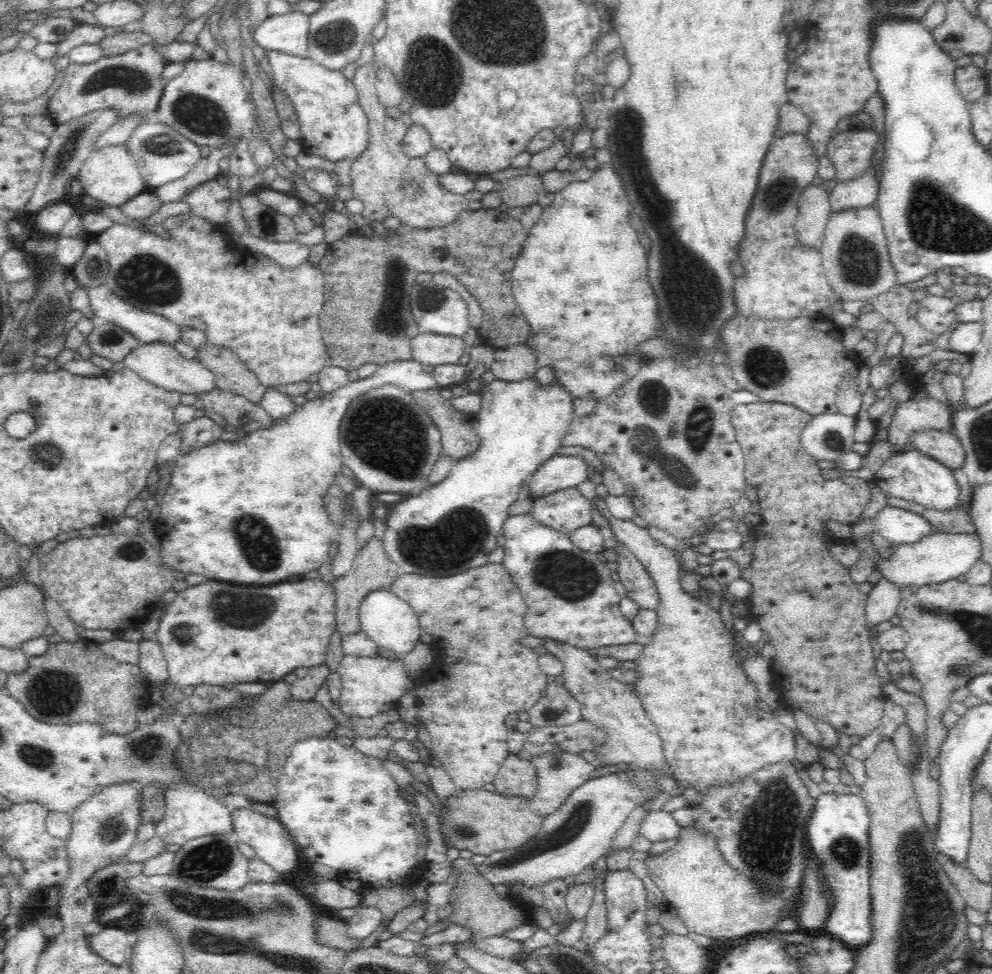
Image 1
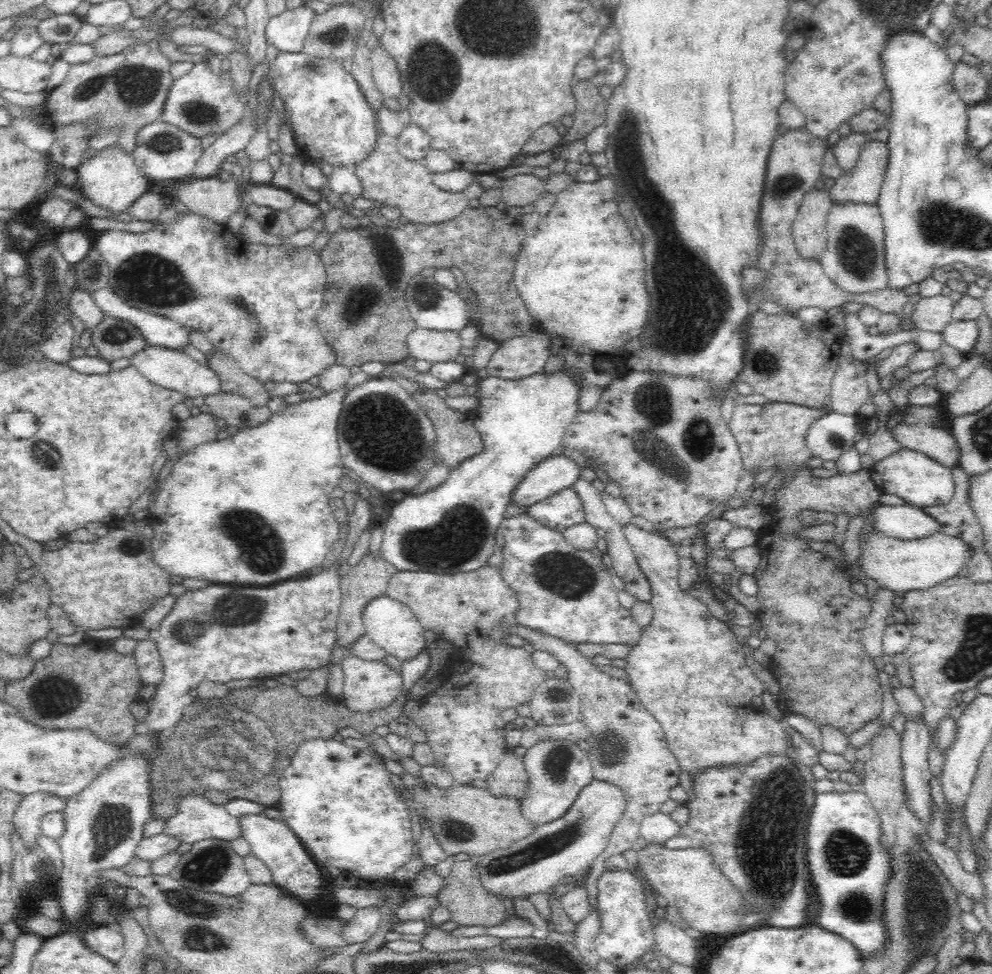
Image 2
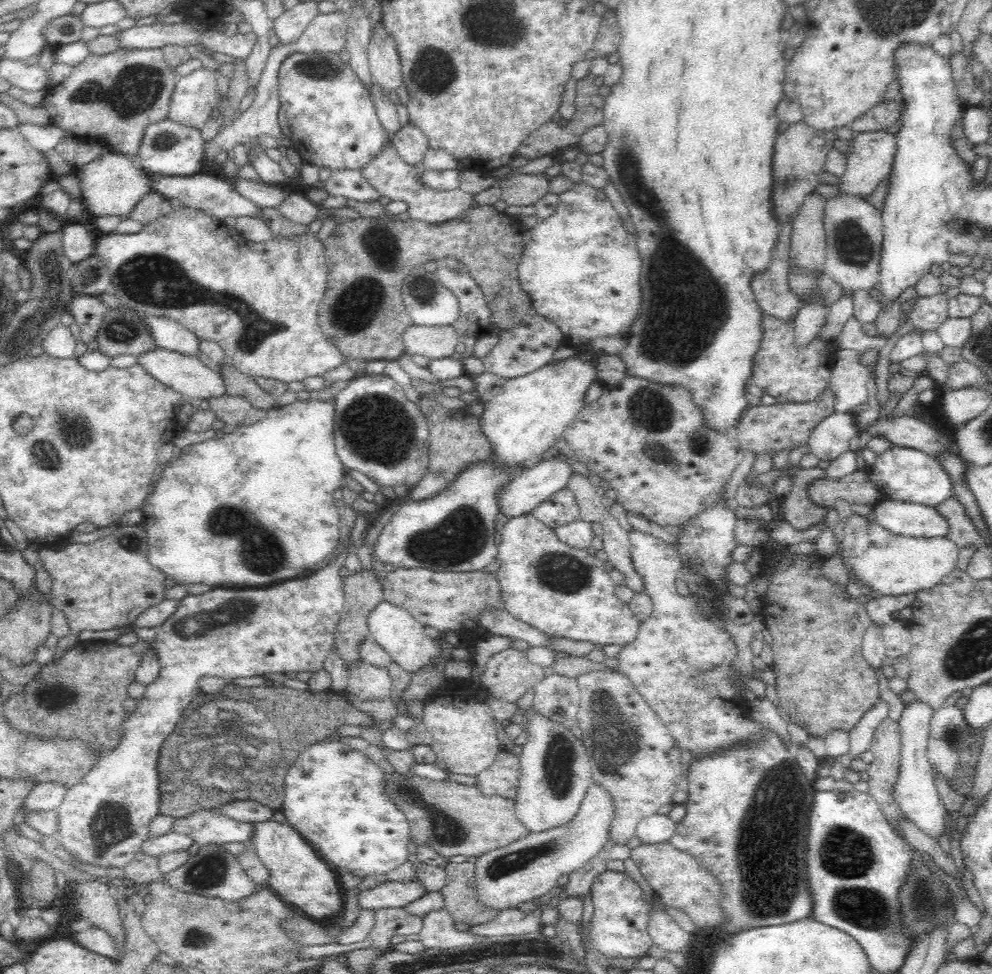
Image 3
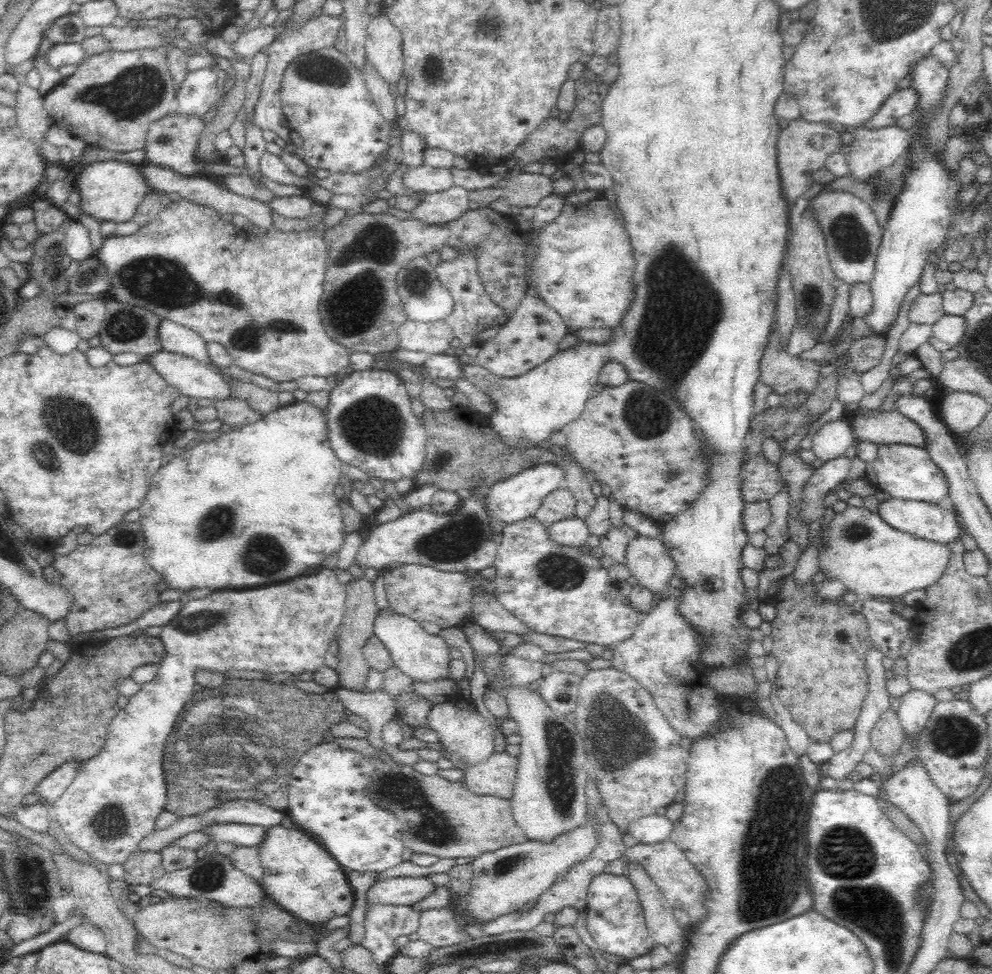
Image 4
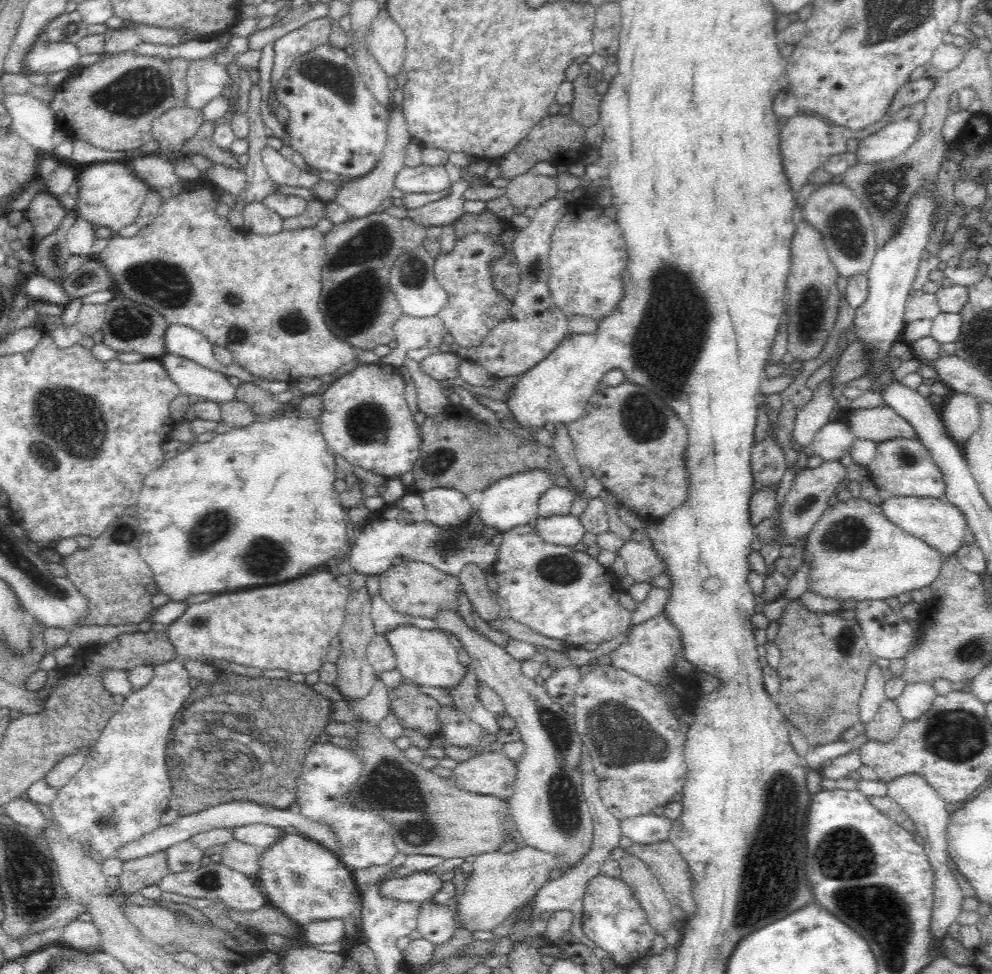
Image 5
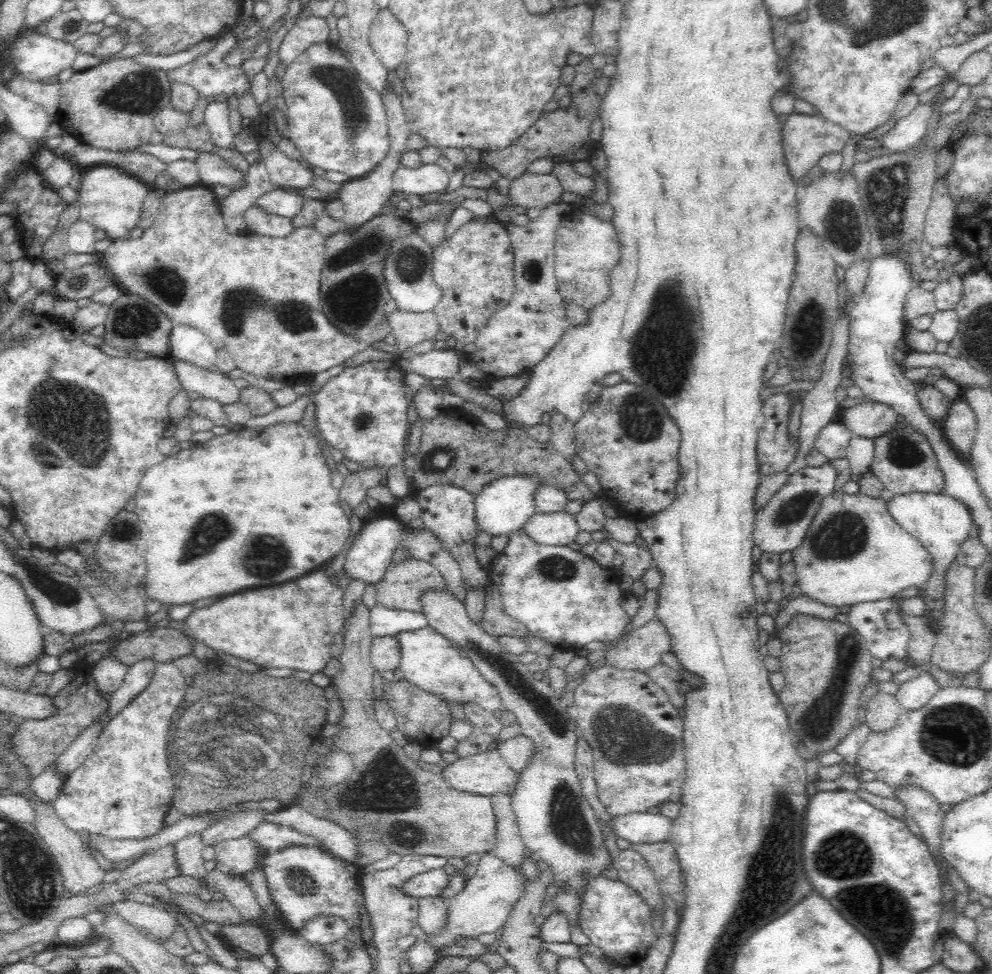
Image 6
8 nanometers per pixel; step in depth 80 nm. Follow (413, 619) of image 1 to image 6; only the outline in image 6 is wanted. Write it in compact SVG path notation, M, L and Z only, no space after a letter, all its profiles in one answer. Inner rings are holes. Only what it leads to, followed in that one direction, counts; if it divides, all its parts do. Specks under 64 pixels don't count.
M432 627L404 630L394 634L400 645L398 674L422 690L440 699L462 703L476 703L484 710L495 712L504 709L500 693L488 683L469 658L460 655L460 648Z

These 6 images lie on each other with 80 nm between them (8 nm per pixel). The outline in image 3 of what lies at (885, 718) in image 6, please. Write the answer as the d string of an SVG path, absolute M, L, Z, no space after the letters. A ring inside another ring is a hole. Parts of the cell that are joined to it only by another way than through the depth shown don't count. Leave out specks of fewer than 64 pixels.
M890 717L884 719L878 725L876 732L874 733L869 751L873 754L873 760L868 763L868 766L863 773L863 777L866 778L866 783L868 783L867 793L876 800L878 807L880 807L880 811L882 811L882 815L886 817L888 825L896 831L896 835L902 839L906 839L899 822L902 819L907 819L907 817L905 816L904 811L899 808L899 804L896 802L893 795L894 785L901 765L901 736L899 723L892 721Z

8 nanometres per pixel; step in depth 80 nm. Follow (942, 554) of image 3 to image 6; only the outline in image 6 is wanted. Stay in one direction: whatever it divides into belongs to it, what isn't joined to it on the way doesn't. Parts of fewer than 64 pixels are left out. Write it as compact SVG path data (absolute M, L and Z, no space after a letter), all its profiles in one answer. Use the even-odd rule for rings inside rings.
M841 491L824 500L803 543L793 550L793 559L796 563L797 592L837 607L892 598L910 586L922 588L934 570L929 550L890 516L886 501L880 497L868 498L861 493L843 494Z

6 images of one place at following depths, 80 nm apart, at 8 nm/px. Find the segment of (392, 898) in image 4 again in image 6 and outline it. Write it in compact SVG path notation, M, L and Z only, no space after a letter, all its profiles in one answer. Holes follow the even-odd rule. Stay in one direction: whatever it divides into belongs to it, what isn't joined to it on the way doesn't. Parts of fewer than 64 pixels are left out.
M442 865L435 869L424 871L412 876L410 880L406 880L400 887L400 893L403 896L410 896L417 900L422 898L430 898L439 896L440 892L446 884L448 884L449 877L442 868Z

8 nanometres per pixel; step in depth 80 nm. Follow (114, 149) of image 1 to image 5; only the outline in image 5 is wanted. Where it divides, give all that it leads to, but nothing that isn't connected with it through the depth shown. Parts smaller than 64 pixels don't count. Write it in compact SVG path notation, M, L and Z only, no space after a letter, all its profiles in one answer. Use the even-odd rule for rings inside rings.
M101 161L92 163L84 172L80 172L77 176L79 193L77 194L77 216L79 219L86 220L91 225L99 227L108 227L116 234L120 229L133 224L136 216L146 195L150 191L147 185L128 165L125 161Z

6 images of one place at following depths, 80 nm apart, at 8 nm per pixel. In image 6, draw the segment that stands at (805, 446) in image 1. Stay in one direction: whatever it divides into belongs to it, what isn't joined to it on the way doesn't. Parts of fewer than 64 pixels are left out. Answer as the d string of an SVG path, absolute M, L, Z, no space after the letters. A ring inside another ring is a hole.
M831 422L822 428L822 431L815 439L814 448L818 453L830 461L847 457L847 448L852 434L844 424Z

